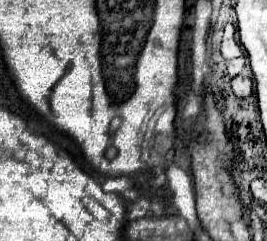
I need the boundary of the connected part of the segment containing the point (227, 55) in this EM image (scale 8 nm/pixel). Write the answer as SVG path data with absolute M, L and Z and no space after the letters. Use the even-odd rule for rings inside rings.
M231 22L225 26L225 34L223 34L223 42L221 42L221 54L225 60L231 60L231 58L237 58L243 54L237 40L235 40L235 26Z

